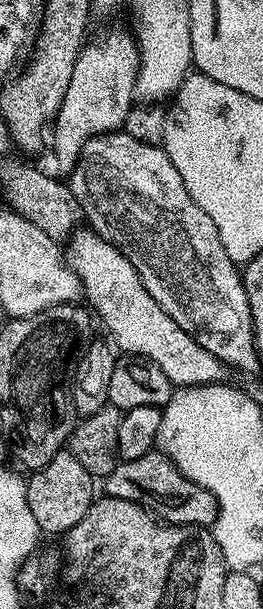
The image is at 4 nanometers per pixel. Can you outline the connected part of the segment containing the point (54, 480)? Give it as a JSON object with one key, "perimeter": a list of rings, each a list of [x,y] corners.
{"perimeter":[[[67,450],[56,452],[54,458],[46,462],[46,466],[35,469],[27,477],[26,483],[30,514],[34,514],[34,522],[38,522],[40,531],[44,534],[48,532],[63,534],[78,526],[78,522],[86,518],[86,510],[90,510],[94,499],[93,476],[88,473],[86,466],[82,466],[82,462],[78,462],[78,458],[74,458],[74,454]]]}

